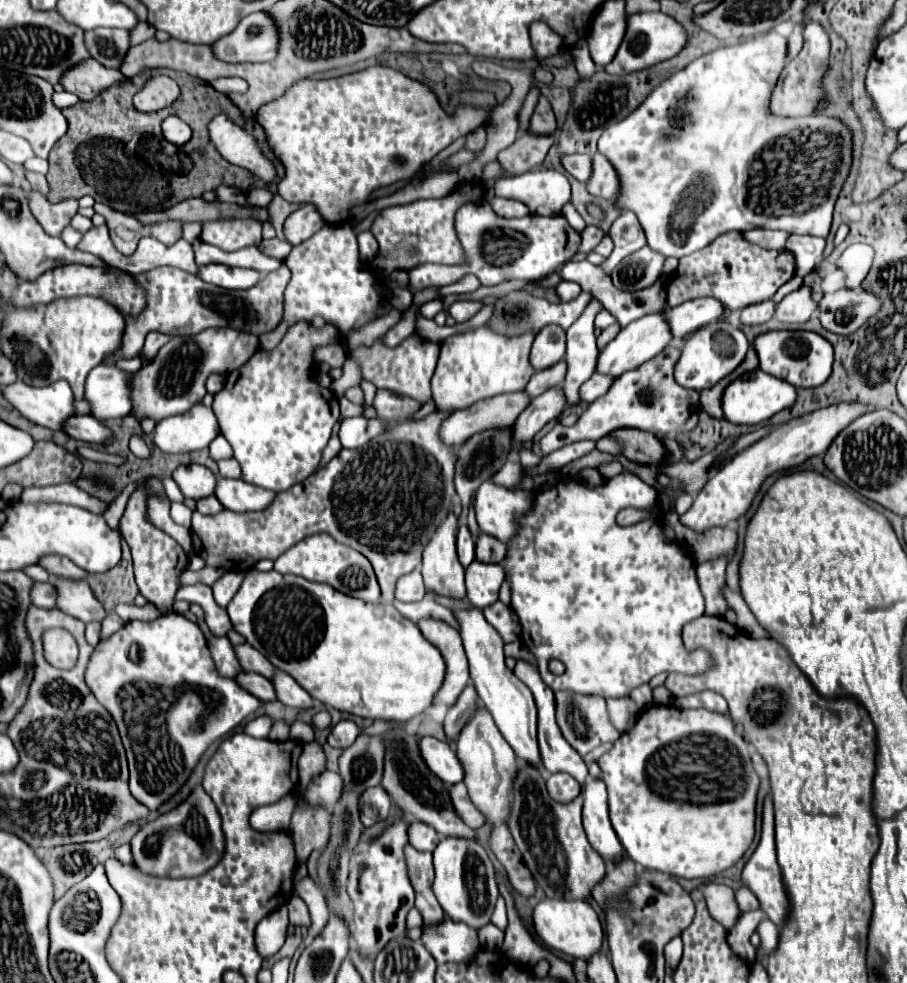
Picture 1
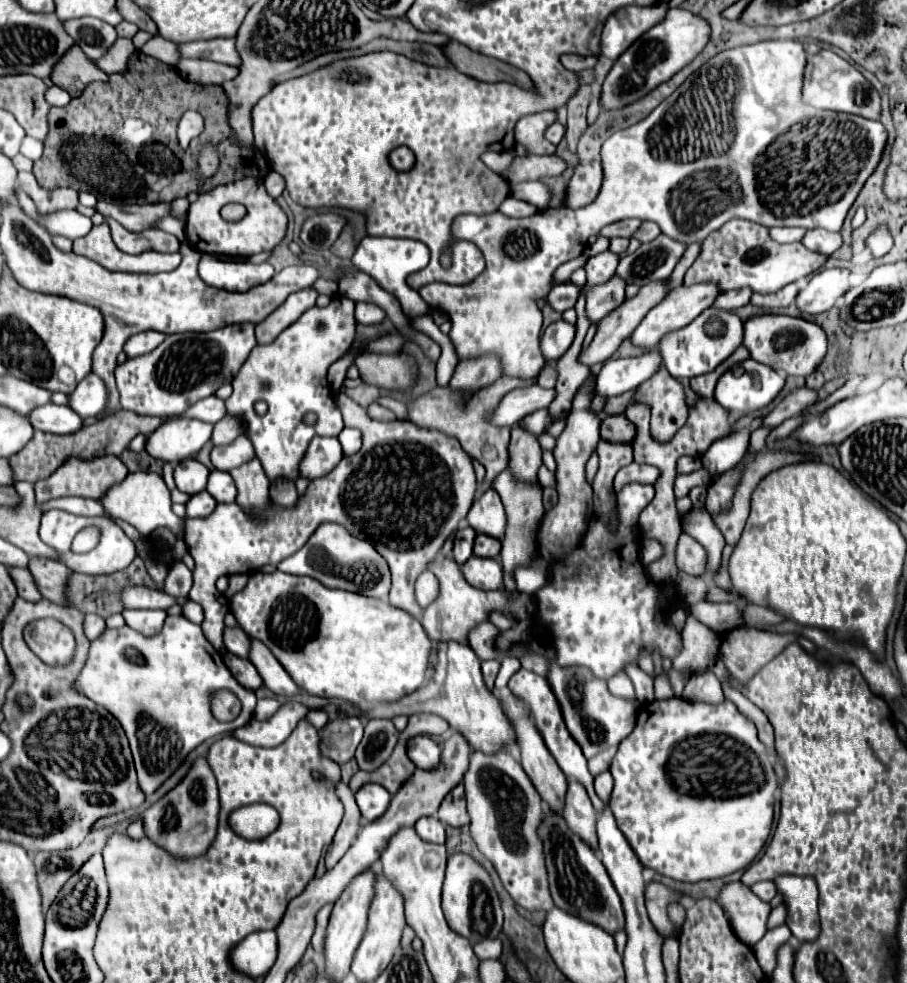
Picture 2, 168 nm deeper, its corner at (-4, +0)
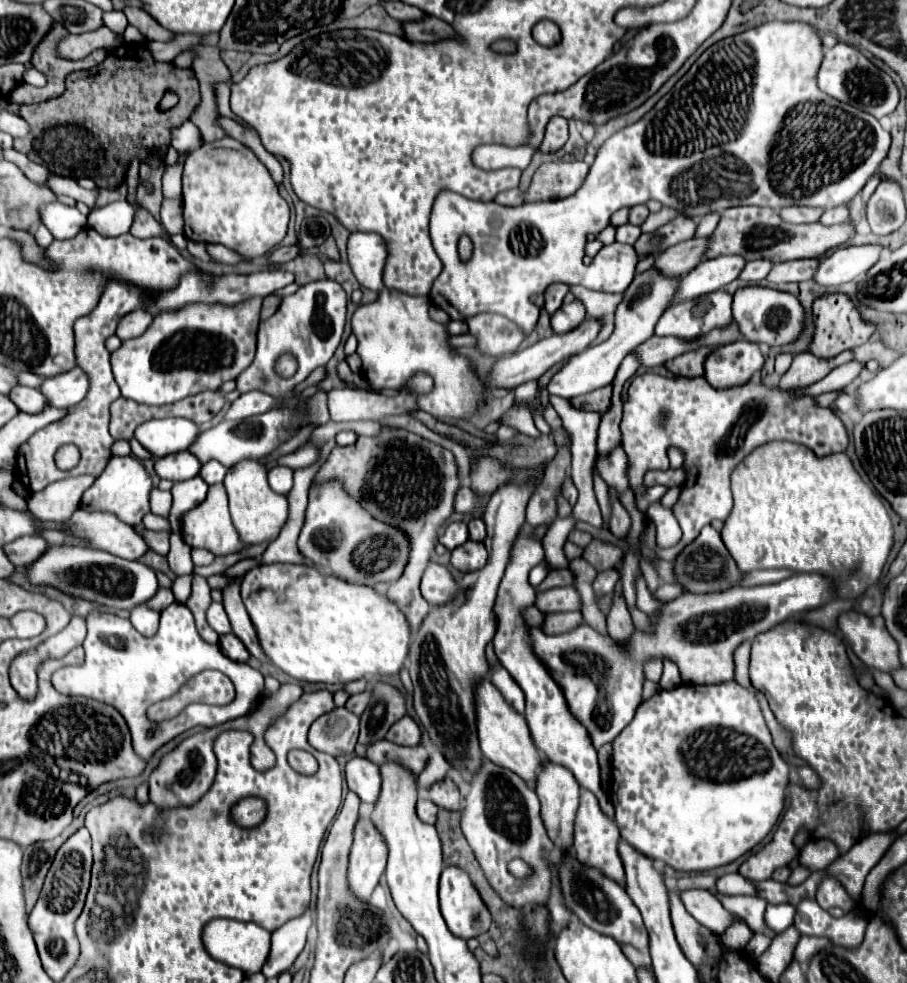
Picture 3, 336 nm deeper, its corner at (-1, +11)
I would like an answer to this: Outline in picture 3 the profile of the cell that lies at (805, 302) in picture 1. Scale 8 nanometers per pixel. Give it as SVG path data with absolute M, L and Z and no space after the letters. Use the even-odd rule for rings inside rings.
M845 246L827 254L813 276L819 286L835 288L847 282L855 282L861 274L865 274L881 256L881 246Z

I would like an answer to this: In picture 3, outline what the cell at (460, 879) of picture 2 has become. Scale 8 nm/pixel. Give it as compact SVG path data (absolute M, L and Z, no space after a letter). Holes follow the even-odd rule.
M445 866L441 880L439 880L439 900L441 900L441 914L449 926L449 930L459 938L475 938L489 930L491 926L491 912L485 908L481 894L477 892L475 884L471 882L469 874L459 866Z

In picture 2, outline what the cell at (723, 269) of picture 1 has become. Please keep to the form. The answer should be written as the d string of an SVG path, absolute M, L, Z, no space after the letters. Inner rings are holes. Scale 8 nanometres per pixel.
M730 219L718 231L712 231L712 235L704 239L698 259L686 271L684 285L714 281L720 285L722 291L752 287L754 291L760 291L760 293L774 293L788 283L794 283L802 277L812 275L826 263L826 259L828 255L810 251L800 241L788 243L788 245L776 243L770 237L768 227L764 225L744 221L744 219Z

